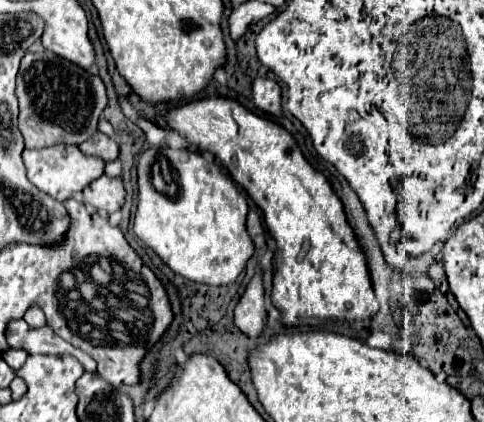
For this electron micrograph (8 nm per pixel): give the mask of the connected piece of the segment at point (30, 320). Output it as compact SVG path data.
M29 308L27 310L27 314L25 314L25 320L27 320L27 324L29 326L33 326L33 328L39 328L39 326L45 326L47 324L47 320L45 320L45 312L41 310L41 308Z

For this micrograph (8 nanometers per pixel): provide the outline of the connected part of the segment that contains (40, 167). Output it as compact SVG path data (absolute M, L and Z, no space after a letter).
M67 144L43 148L43 150L25 150L23 160L25 160L25 166L27 166L29 180L39 190L53 196L59 202L65 202L67 198L81 192L85 186L89 186L93 180L97 180L105 170L105 160L103 158L87 156L77 146L67 146Z

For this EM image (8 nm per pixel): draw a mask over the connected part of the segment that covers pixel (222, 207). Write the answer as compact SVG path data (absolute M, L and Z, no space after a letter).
M149 148L137 158L139 206L133 230L179 276L209 286L233 284L255 252L247 234L247 200L237 184L205 156L191 150Z

